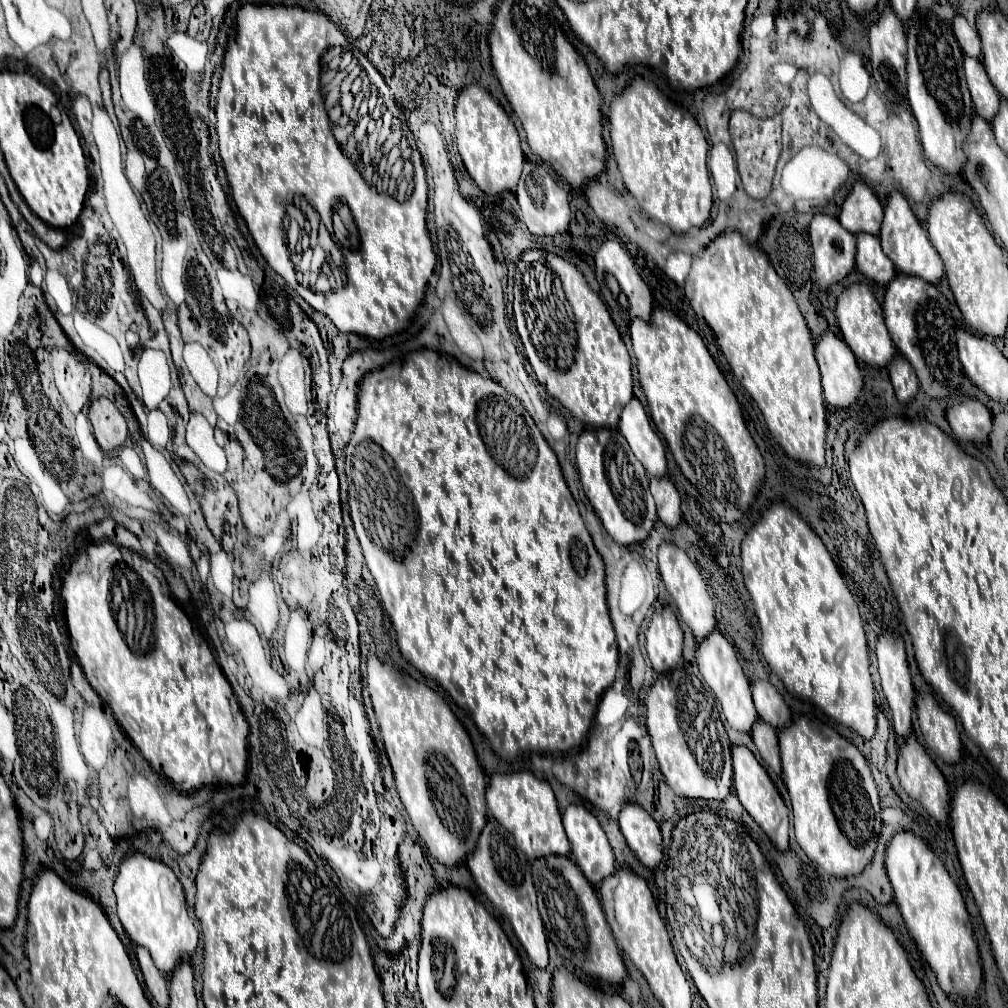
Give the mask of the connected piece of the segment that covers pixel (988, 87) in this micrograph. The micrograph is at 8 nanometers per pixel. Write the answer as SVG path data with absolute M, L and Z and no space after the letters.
M964 57L964 71L966 71L966 81L968 81L968 89L970 89L976 113L986 121L992 121L994 115L998 113L998 105L1000 105L998 91L990 83L990 79L978 59Z

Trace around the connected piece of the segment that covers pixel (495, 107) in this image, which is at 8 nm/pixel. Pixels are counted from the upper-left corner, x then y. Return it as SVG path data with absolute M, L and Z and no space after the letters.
M470 85L456 99L456 143L474 183L488 195L500 191L514 191L522 175L524 153L518 131L502 105L482 87Z

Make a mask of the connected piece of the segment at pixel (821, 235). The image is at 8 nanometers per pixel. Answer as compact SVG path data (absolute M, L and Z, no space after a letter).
M816 213L810 223L814 273L822 289L830 289L854 269L856 237L836 217Z

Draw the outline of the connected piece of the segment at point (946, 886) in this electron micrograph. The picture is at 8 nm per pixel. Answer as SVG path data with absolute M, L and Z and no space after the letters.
M900 831L892 837L886 849L886 871L894 887L894 901L908 925L920 953L936 973L940 987L950 997L960 997L974 1005L982 985L982 969L978 947L972 933L970 915L960 889L944 867L944 861L934 855L928 843L910 831Z

